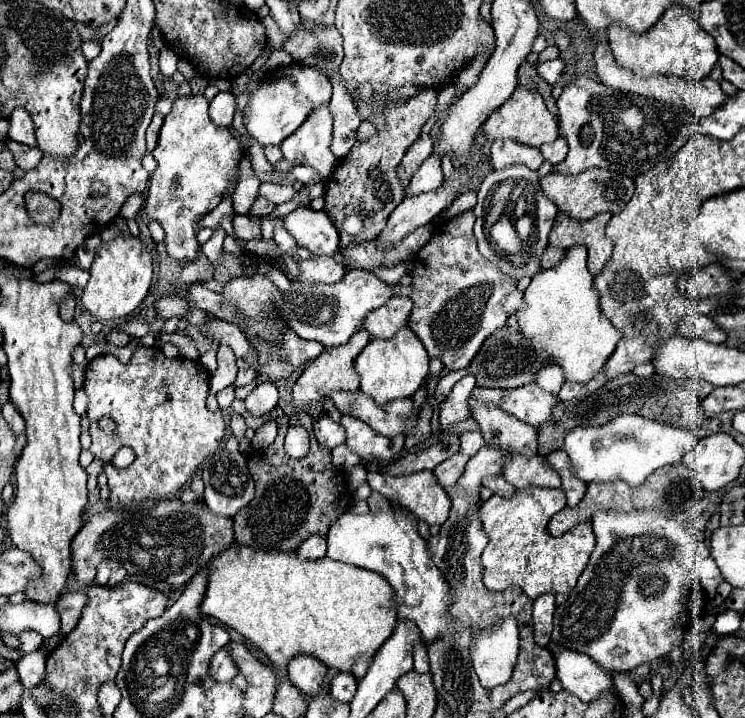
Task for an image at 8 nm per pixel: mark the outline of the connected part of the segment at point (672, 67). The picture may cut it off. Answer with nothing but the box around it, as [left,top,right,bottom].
[609,5,717,81]

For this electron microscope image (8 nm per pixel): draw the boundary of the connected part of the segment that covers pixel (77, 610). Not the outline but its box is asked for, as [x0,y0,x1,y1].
[57,591,87,633]

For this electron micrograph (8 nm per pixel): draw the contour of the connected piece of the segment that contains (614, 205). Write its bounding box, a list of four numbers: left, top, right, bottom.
[539,169,635,221]

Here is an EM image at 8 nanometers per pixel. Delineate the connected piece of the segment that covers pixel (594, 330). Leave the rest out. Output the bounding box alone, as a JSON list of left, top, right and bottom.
[515,247,622,383]

